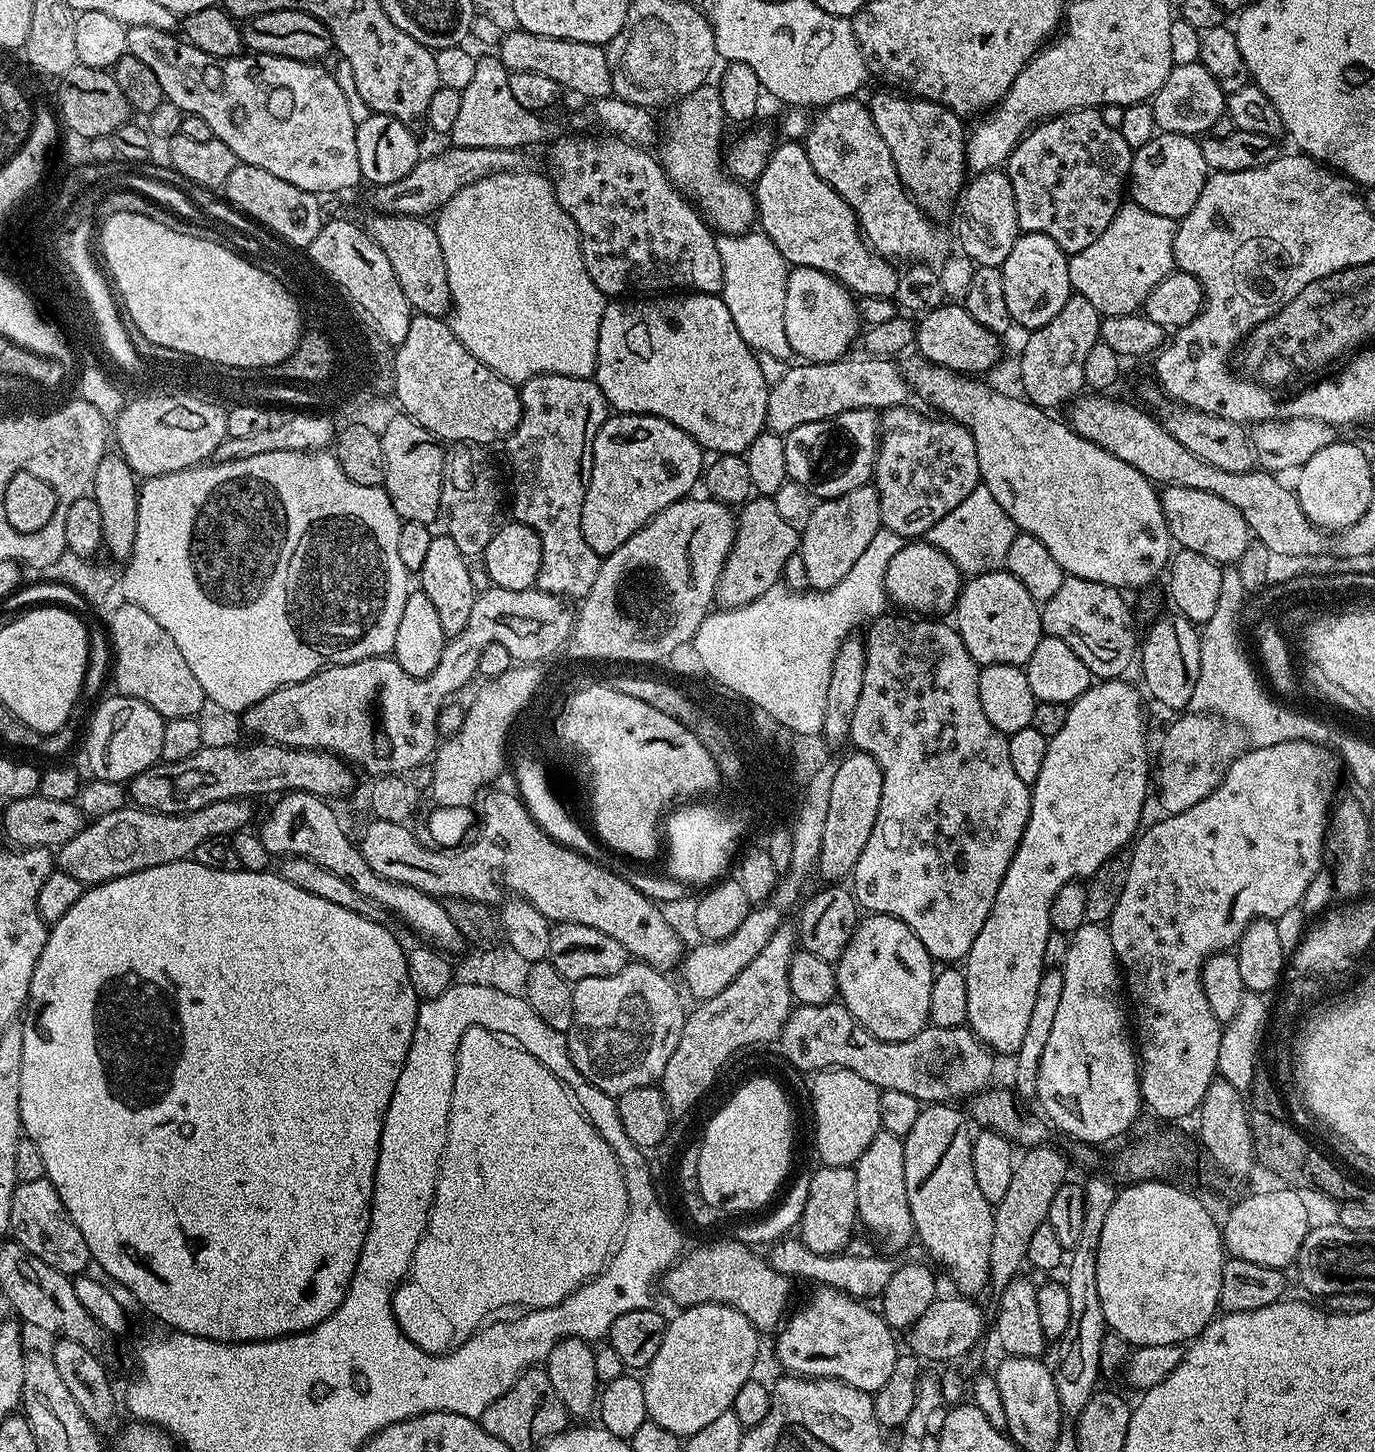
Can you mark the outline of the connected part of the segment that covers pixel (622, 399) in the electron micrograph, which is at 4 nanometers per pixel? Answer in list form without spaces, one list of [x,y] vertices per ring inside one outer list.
[[[685,291],[683,294],[656,294],[651,298],[616,298],[605,303],[602,326],[598,326],[598,354],[594,379],[604,397],[608,399],[609,405],[617,413],[662,418],[678,426],[678,430],[686,430],[690,438],[697,440],[701,448],[712,454],[743,454],[748,451],[750,442],[754,442],[754,438],[758,438],[758,434],[765,431],[768,418],[766,402],[770,380],[764,377],[764,368],[760,363],[761,357],[752,351],[742,334],[738,334],[738,326],[734,326],[734,318],[730,318],[730,310],[726,310],[723,296],[711,292]]]

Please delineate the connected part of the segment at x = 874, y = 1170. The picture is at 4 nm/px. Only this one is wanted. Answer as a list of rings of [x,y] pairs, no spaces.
[[[881,1130],[874,1142],[866,1146],[862,1158],[855,1162],[856,1185],[858,1186],[858,1206],[856,1215],[859,1223],[868,1227],[868,1232],[881,1244],[883,1251],[888,1254],[900,1254],[913,1243],[914,1229],[910,1214],[910,1198],[906,1198],[906,1170],[904,1169],[904,1141],[901,1137]]]

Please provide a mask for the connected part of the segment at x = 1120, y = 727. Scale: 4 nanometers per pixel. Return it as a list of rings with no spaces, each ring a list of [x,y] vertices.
[[[1117,678],[1093,683],[1072,701],[1062,730],[1050,737],[1042,770],[1030,785],[1030,818],[1022,842],[1002,878],[1002,886],[998,886],[994,906],[963,961],[967,1027],[993,1053],[1015,1054],[1022,1046],[1022,1037],[1026,1035],[1026,1025],[1034,1010],[1034,997],[1038,995],[1038,982],[1046,971],[1043,955],[1047,934],[1052,930],[1050,906],[1054,894],[1058,894],[1062,886],[1093,876],[1111,856],[1133,843],[1141,827],[1148,784],[1150,788],[1148,736],[1144,733],[1144,708],[1140,705],[1140,696],[1126,681]]]

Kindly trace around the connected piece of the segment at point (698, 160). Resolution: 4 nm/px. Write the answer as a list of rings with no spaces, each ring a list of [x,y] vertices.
[[[711,86],[699,88],[683,97],[675,108],[672,124],[662,128],[663,135],[665,132],[668,137],[664,145],[663,140],[659,145],[658,159],[664,165],[664,173],[684,196],[699,205],[717,233],[739,236],[741,232],[749,231],[758,220],[756,198],[741,181],[726,174],[722,163],[720,135],[724,132],[726,117],[719,91]]]

